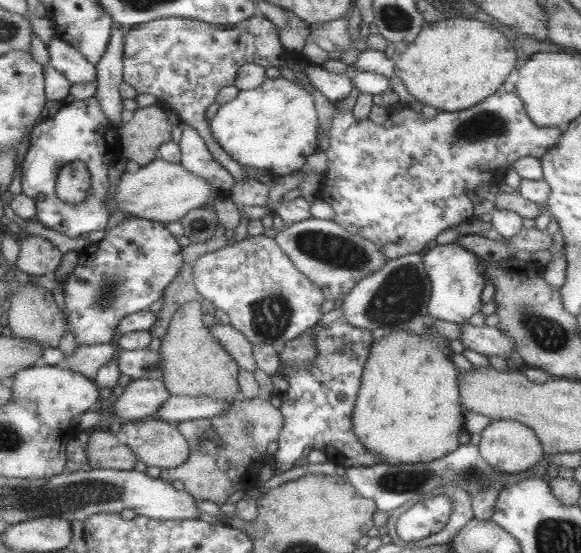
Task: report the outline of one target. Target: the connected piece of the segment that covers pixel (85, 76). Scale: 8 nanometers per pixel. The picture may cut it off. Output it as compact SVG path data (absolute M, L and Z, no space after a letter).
M53 36L47 47L51 59L49 63L72 84L97 81L95 64L89 63L72 45L59 37Z

